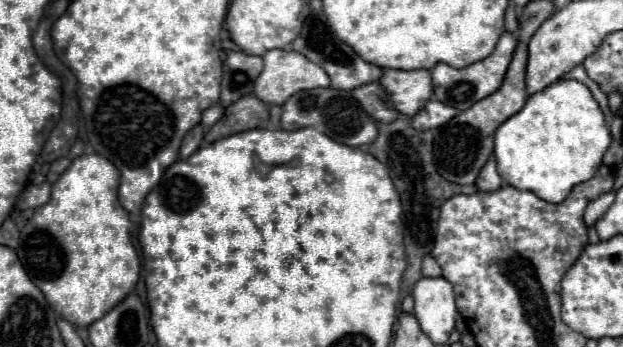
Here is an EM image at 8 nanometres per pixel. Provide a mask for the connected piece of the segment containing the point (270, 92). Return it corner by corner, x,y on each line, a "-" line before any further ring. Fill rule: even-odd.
269,50
263,56
263,62
265,62
265,66
263,66
259,78
255,80
253,94
265,104
283,106
287,102
287,98
291,98
299,90
311,90
311,88
321,88
321,86
327,88
329,86
329,76
325,74
325,70
321,66
313,64
311,60
307,60
303,54
285,52
285,50

